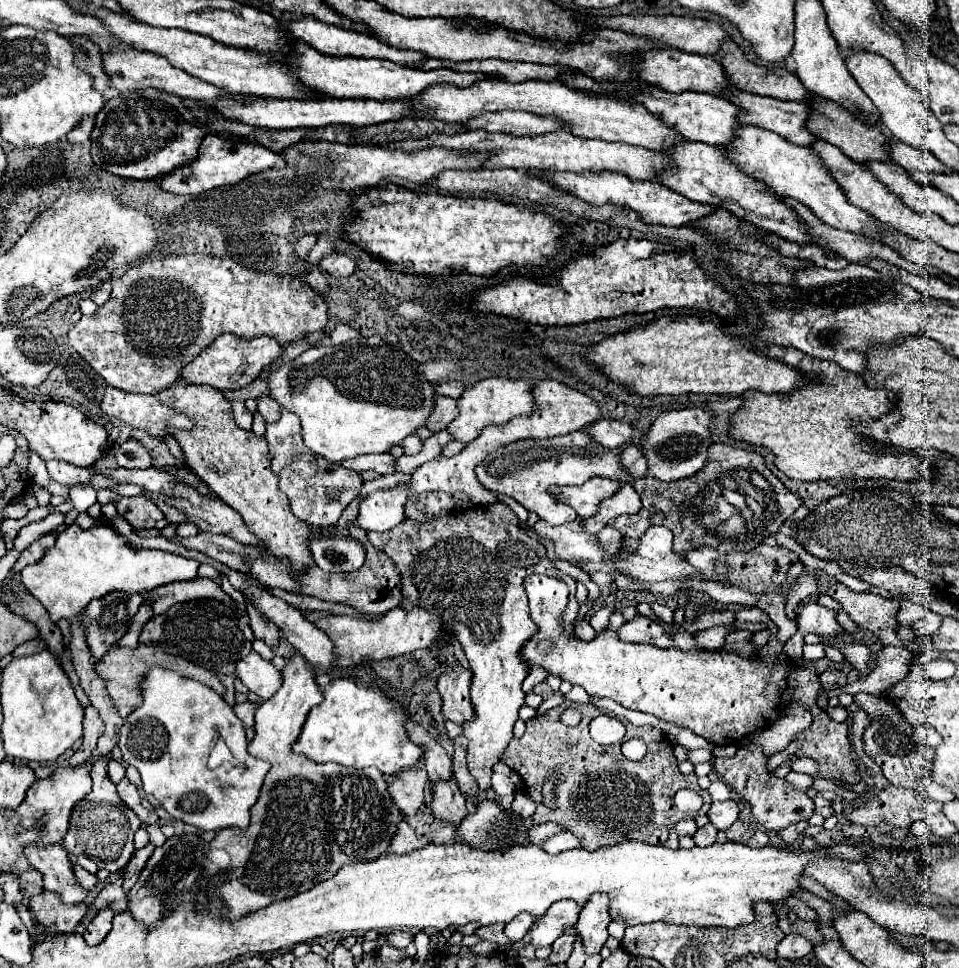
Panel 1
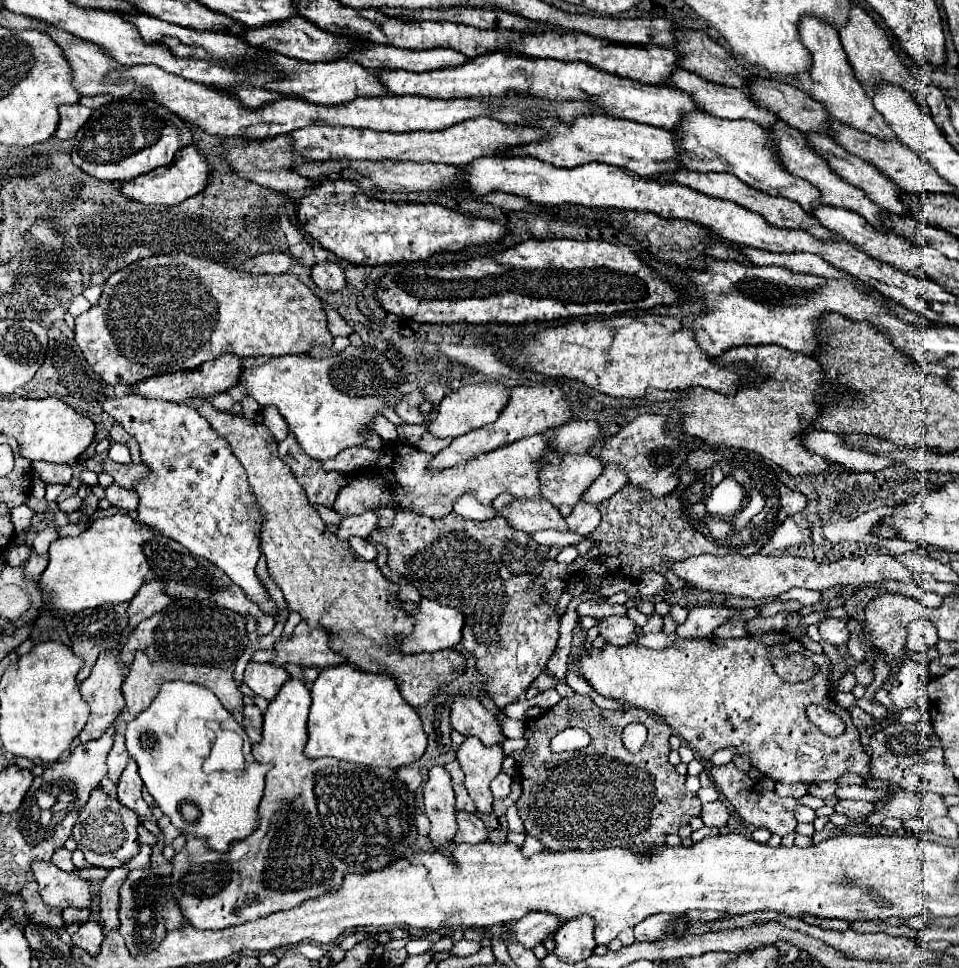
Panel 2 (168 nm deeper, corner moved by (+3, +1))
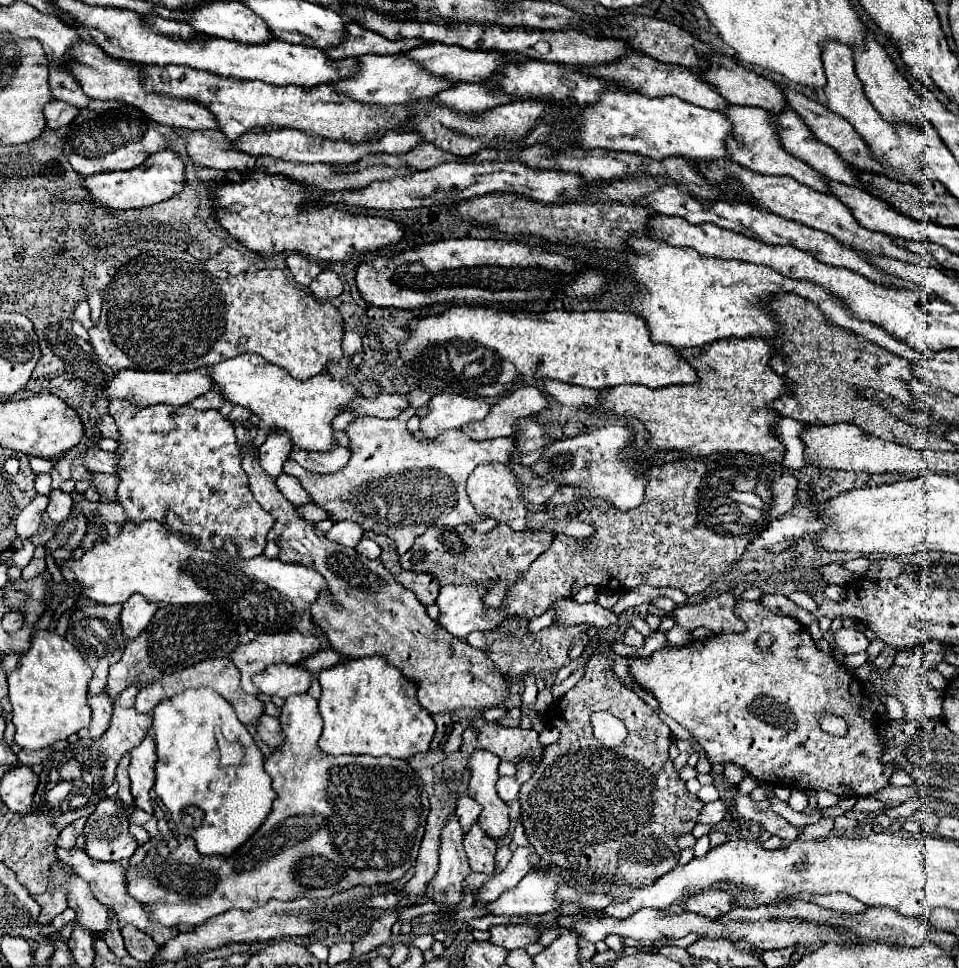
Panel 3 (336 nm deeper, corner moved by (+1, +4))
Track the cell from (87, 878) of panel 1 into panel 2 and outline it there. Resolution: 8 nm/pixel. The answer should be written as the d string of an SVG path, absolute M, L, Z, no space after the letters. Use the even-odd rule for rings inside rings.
M67 848L55 850L51 862L53 862L55 866L59 866L61 870L65 870L65 872L73 872L73 870L75 870L75 866L73 866L73 862L71 862L71 852L69 852Z

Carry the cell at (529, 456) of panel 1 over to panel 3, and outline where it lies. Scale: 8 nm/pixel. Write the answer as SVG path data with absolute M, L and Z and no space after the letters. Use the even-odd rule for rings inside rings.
M408 407L395 419L357 417L345 429L349 435L353 459L335 471L317 475L305 471L293 459L287 459L283 473L297 477L311 501L329 511L331 521L351 519L365 531L383 533L397 543L399 555L411 549L417 535L431 525L467 525L481 523L487 515L477 513L465 493L465 481L475 467L487 463L509 463L517 443L513 437L473 441L461 431L447 431L437 441L417 441L407 431L407 421L417 409Z

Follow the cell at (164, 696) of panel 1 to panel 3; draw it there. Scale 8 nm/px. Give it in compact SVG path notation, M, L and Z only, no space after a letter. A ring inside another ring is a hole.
M207 687L187 689L155 705L151 733L157 745L157 765L155 765L153 789L157 797L161 799L161 803L167 807L167 811L171 813L171 819L175 821L177 831L185 837L195 839L201 855L231 855L265 821L265 817L271 811L271 803L277 797L275 791L271 789L271 777L263 769L263 755L257 749L253 737L249 735L245 725L235 717L231 705ZM219 725L223 725L225 731L233 731L233 741L241 739L245 745L245 757L239 767L219 767L217 765L219 753L217 753L215 727Z

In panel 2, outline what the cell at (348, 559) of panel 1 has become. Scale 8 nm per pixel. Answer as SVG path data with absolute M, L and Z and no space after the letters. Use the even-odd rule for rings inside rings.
M351 538L349 544L351 544L353 552L355 552L361 560L373 560L375 554L377 554L375 546L373 546L369 540L363 540L363 538Z

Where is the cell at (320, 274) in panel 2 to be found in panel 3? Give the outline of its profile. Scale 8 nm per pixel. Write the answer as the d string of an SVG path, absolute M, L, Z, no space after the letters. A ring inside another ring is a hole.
M323 269L309 285L311 293L319 299L335 299L341 295L343 291L343 283L339 279L339 275L331 269Z

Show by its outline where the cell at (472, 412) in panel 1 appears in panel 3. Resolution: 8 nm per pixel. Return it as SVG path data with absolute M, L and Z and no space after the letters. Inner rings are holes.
M439 393L429 401L429 413L421 419L421 431L427 439L437 439L449 429L459 429L467 423L487 417L491 403L459 393Z

